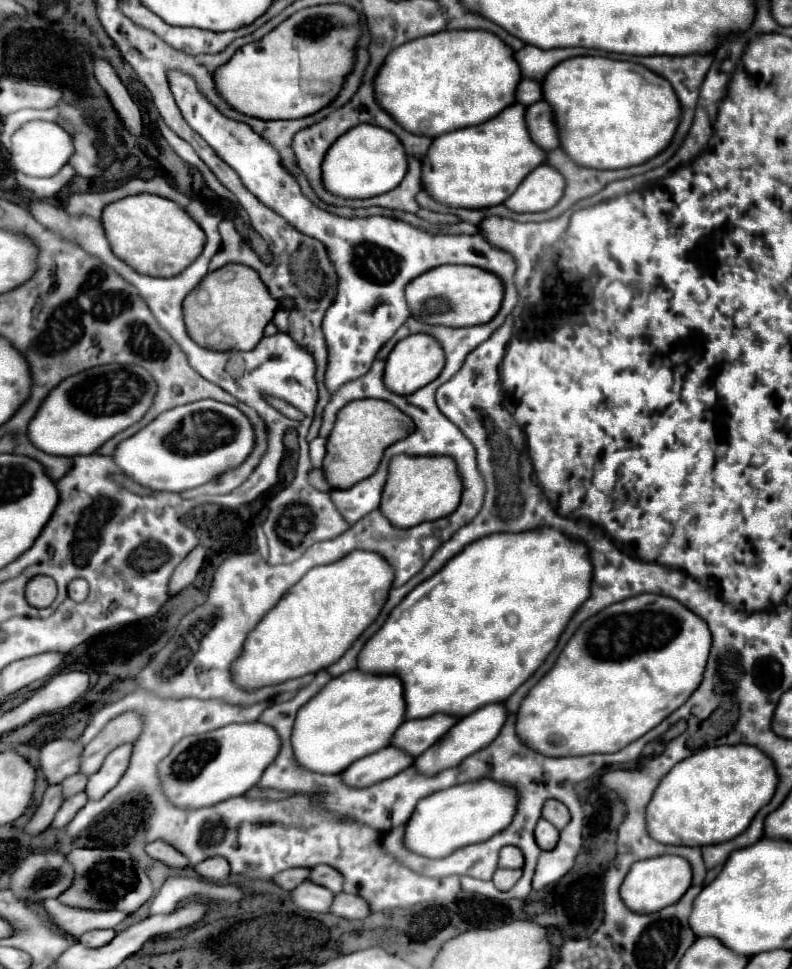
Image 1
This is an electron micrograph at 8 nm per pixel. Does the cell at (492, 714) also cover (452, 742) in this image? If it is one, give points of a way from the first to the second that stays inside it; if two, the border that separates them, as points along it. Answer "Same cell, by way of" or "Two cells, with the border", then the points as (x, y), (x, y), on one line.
Same cell, by way of (486, 734)

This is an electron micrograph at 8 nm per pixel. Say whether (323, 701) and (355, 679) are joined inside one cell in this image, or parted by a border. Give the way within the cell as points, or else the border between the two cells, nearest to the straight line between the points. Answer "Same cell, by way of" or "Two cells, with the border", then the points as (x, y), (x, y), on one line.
Same cell, by way of (340, 688)

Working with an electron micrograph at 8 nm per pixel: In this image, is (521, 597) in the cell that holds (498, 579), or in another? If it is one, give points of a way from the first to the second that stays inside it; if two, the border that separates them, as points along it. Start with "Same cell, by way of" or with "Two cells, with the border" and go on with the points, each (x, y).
Same cell, by way of (506, 586)

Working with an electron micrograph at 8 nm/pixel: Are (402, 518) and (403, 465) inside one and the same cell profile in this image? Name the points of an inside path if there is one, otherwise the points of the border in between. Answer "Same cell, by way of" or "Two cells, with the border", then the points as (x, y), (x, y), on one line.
Same cell, by way of (395, 517), (394, 502)

